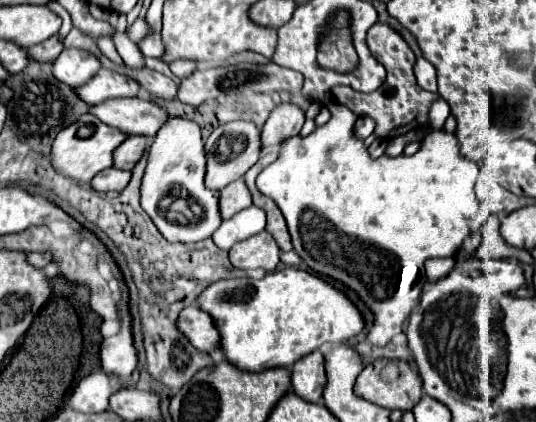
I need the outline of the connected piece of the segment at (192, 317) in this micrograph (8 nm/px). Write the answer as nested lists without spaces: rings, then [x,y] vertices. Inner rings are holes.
[[[186,307],[180,313],[180,331],[184,331],[192,345],[200,351],[212,353],[220,347],[220,333],[214,325],[214,319],[198,307]]]

